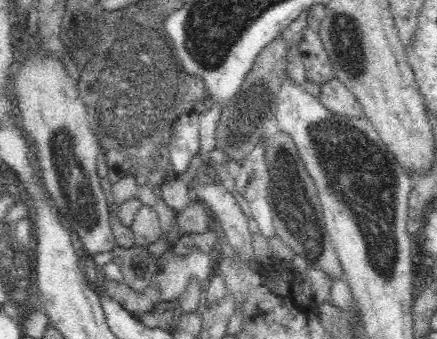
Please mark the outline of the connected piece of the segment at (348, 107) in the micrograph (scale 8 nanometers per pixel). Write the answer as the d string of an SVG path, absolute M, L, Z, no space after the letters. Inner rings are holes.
M337 77L326 80L321 84L321 93L319 99L322 104L335 114L342 114L349 119L366 120L362 105L357 101L354 93L348 90L348 87Z

